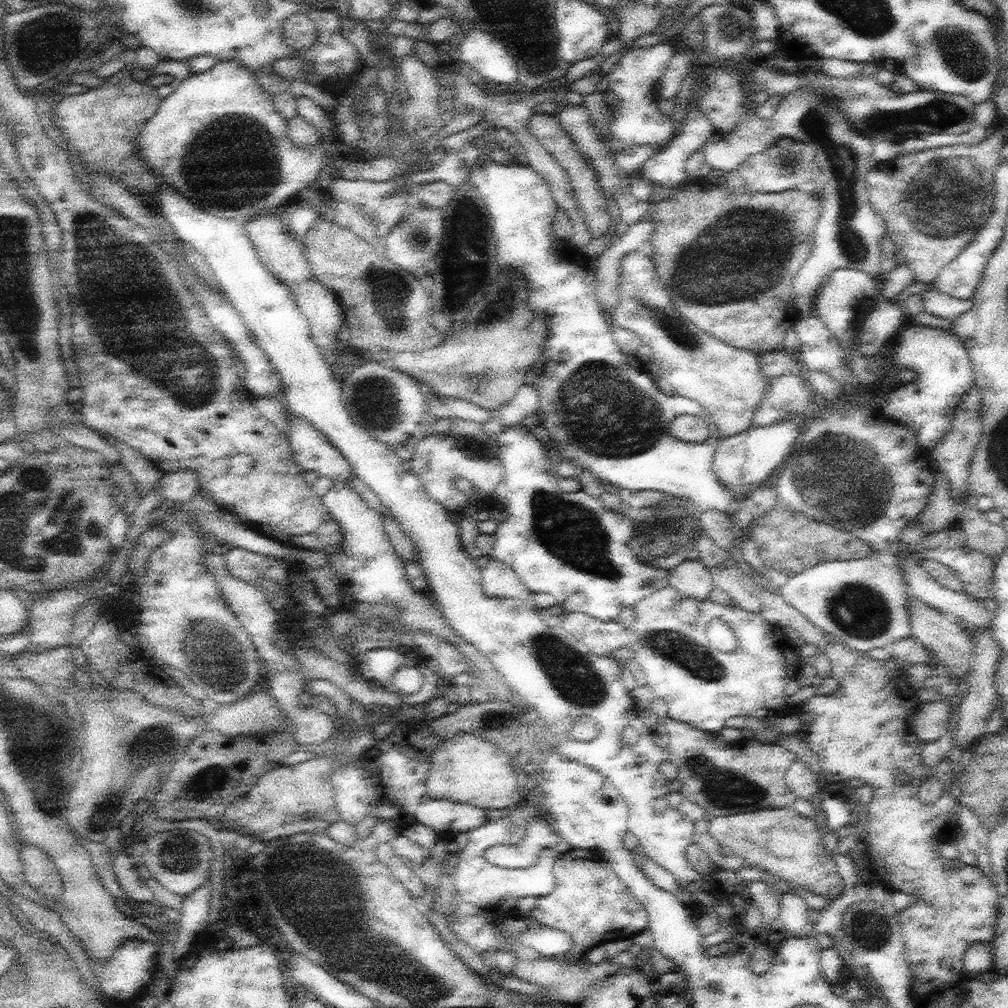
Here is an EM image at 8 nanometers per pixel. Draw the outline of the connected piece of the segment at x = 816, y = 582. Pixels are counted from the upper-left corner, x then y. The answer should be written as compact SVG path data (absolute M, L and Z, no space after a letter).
M896 555L890 566L870 557L816 564L790 577L782 586L782 596L826 634L858 652L891 646L912 634L909 615L912 596L907 592L902 557Z

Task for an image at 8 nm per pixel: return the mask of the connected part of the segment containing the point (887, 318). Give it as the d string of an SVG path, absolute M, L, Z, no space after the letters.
M878 296L877 305L865 316L857 332L857 349L869 358L887 346L890 338L902 328L906 317L902 303L888 302Z

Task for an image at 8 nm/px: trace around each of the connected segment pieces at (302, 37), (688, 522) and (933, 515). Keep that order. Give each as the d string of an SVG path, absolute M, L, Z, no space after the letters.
M307 10L292 14L283 28L284 42L298 52L308 50L318 39L318 26L310 19Z
M665 494L658 504L633 512L633 518L636 532L632 536L630 547L636 551L636 557L640 562L648 563L656 569L672 571L688 559L691 551L696 550L698 535L702 528L700 508L694 502Z
M942 473L934 475L935 487L932 496L918 518L924 534L936 534L948 529L950 524L959 519L961 510L961 506L956 504L953 494L948 490L949 480Z

